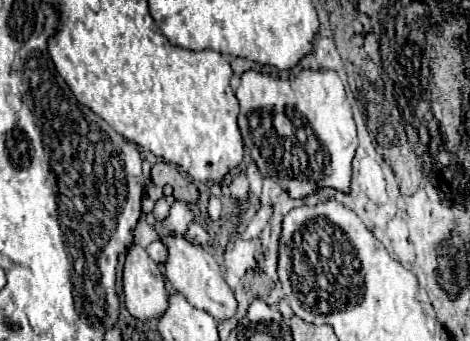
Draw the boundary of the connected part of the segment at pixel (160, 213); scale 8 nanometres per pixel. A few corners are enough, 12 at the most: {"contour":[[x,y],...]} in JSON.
{"contour":[[162,196],[154,206],[155,218],[162,221],[175,201],[173,196]]}

